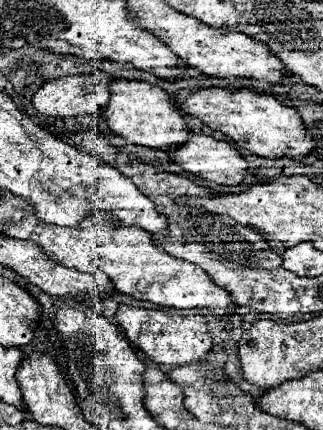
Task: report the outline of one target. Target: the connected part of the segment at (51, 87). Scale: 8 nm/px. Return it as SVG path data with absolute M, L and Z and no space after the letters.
M96 70L94 74L88 76L64 76L64 78L56 78L46 82L34 96L32 96L32 106L38 114L48 116L48 118L76 118L82 114L90 114L100 110L102 106L106 106L106 102L110 100L110 92L108 92L108 82L112 78L103 71Z

